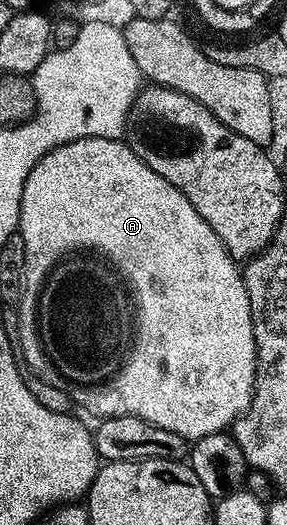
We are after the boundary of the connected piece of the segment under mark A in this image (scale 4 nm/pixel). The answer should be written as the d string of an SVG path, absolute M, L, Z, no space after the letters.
M89 136L88 138L73 140L64 146L54 148L48 154L44 154L44 158L40 158L40 162L36 162L36 166L32 168L32 174L28 174L28 178L24 182L24 198L20 200L20 222L18 223L17 235L24 238L26 261L24 262L24 286L20 290L16 309L16 315L18 315L16 344L20 351L21 363L25 367L31 368L38 377L44 378L44 382L52 382L52 386L60 386L61 388L66 388L68 384L67 380L58 373L58 369L50 363L50 358L42 346L42 337L38 335L38 293L42 291L42 285L45 284L46 277L50 275L55 264L63 258L77 253L74 252L77 248L95 248L98 251L95 253L108 258L109 263L121 273L125 283L131 288L136 307L136 331L132 336L130 354L126 357L122 369L103 384L71 383L68 391L72 402L79 409L83 408L88 415L94 416L93 418L103 420L117 416L144 418L144 422L164 426L164 430L172 430L172 434L180 434L188 442L199 440L208 434L227 431L238 417L245 414L252 402L258 359L256 358L256 338L252 330L252 306L248 302L248 290L242 277L243 269L240 267L239 261L230 257L224 242L220 242L220 238L216 238L216 230L212 230L212 226L208 226L208 222L204 222L204 218L200 218L200 214L196 214L196 206L192 206L192 202L188 202L188 198L184 198L184 194L180 194L180 190L176 190L176 186L172 186L172 182L160 178L160 174L156 174L156 170L152 170L152 166L144 163L132 151L129 143L122 140Z

